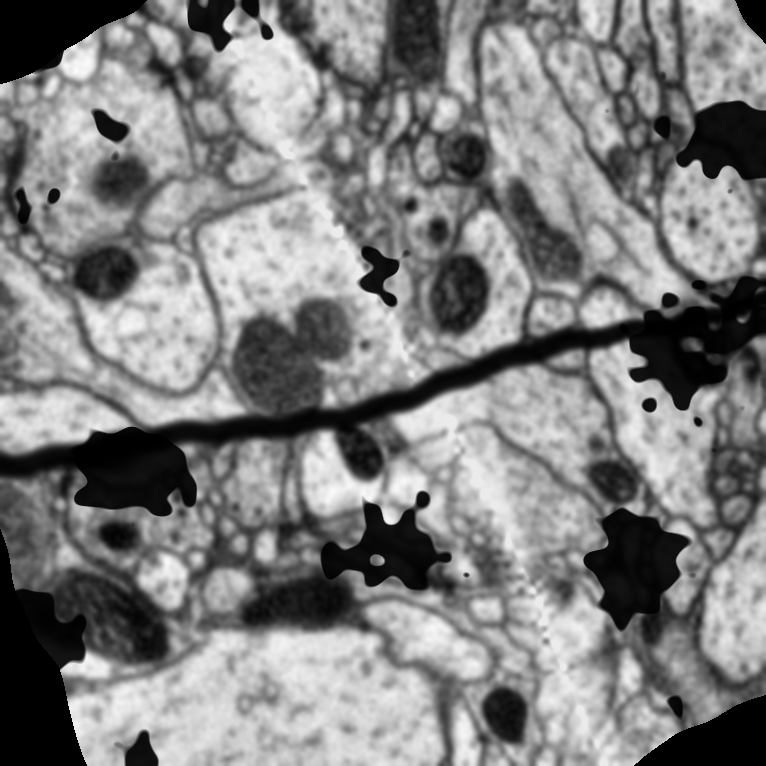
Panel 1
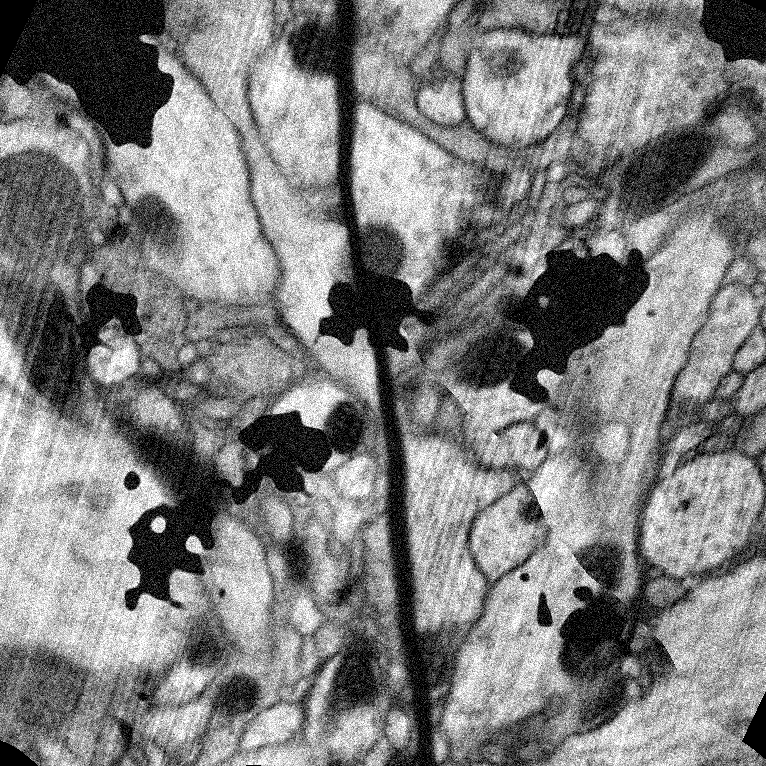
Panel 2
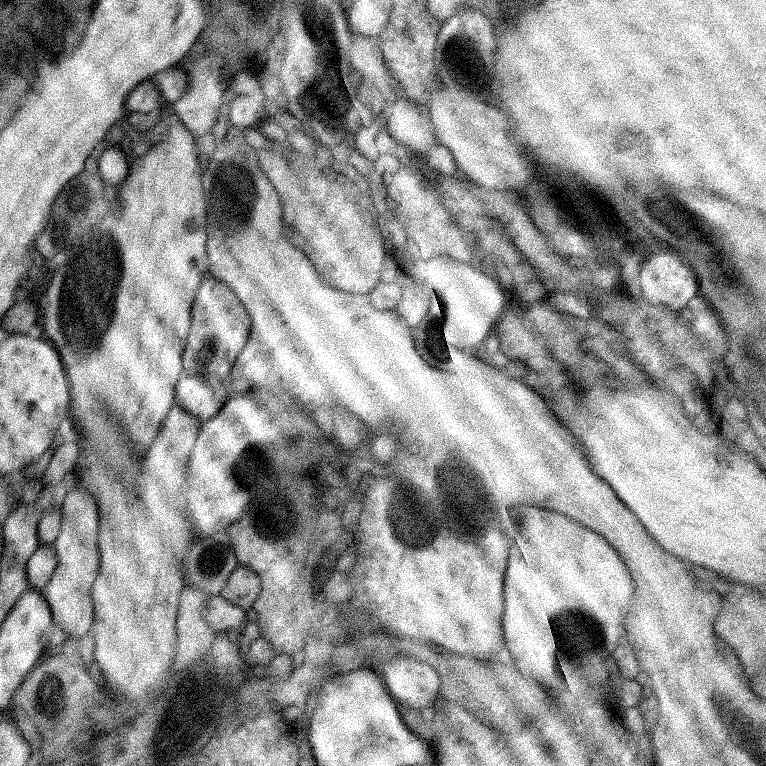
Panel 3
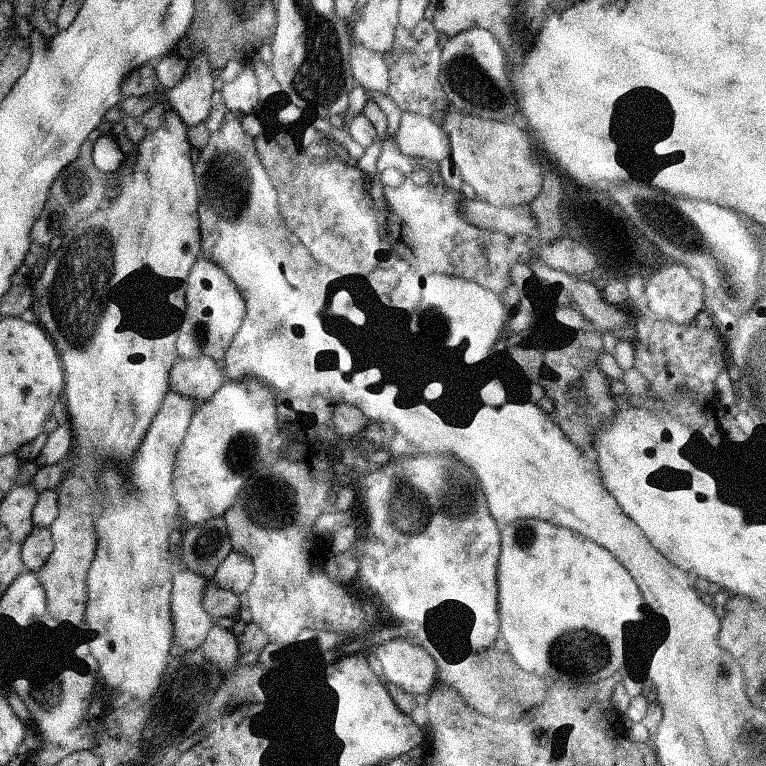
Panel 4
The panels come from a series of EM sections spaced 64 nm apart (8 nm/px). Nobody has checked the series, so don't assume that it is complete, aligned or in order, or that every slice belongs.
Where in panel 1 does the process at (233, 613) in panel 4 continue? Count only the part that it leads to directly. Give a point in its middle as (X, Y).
(447, 112)

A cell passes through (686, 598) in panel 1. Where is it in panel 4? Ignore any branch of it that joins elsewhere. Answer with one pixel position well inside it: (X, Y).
(192, 97)

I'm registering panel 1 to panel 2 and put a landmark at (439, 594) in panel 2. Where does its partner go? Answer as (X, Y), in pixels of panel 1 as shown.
(566, 424)

